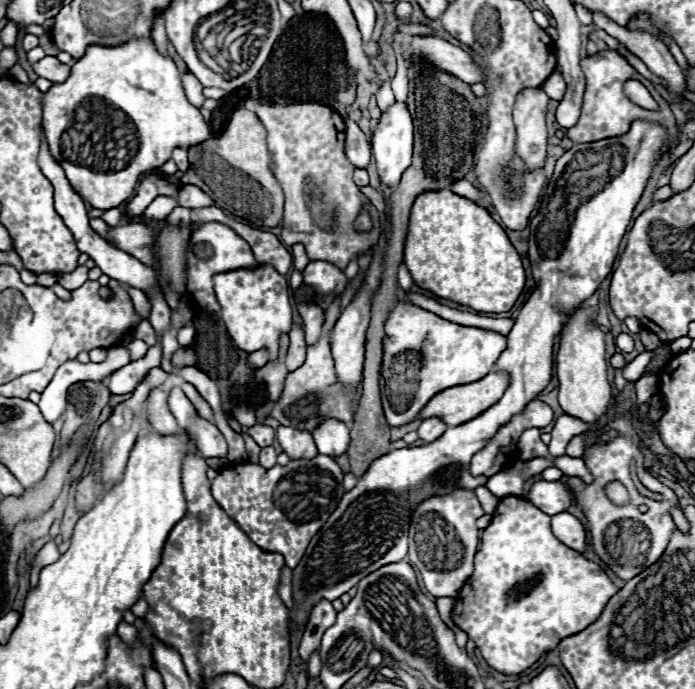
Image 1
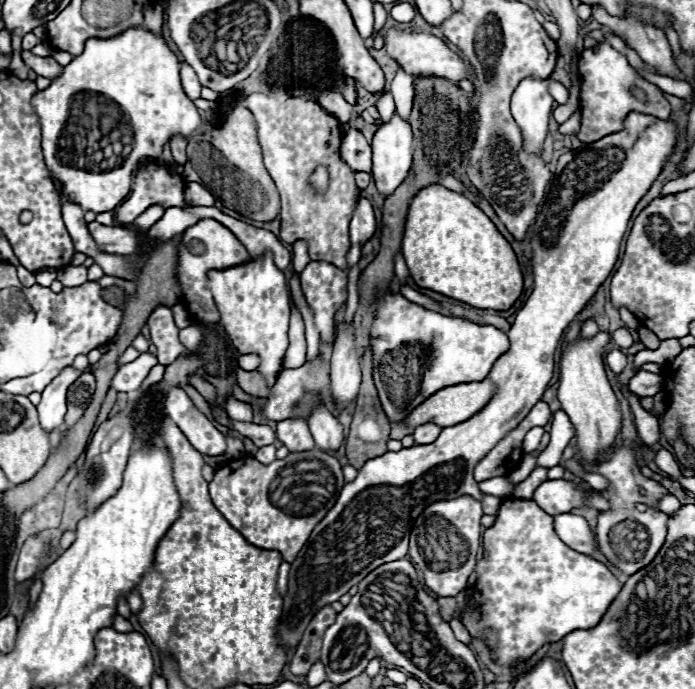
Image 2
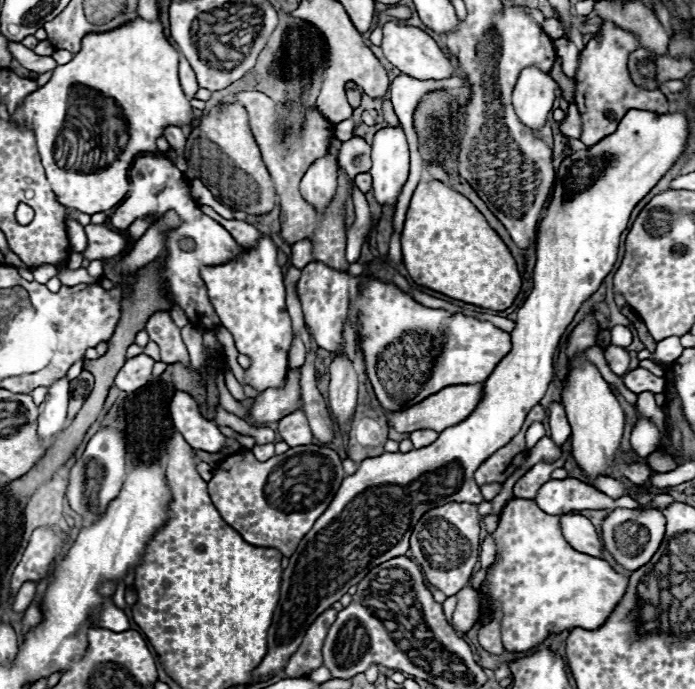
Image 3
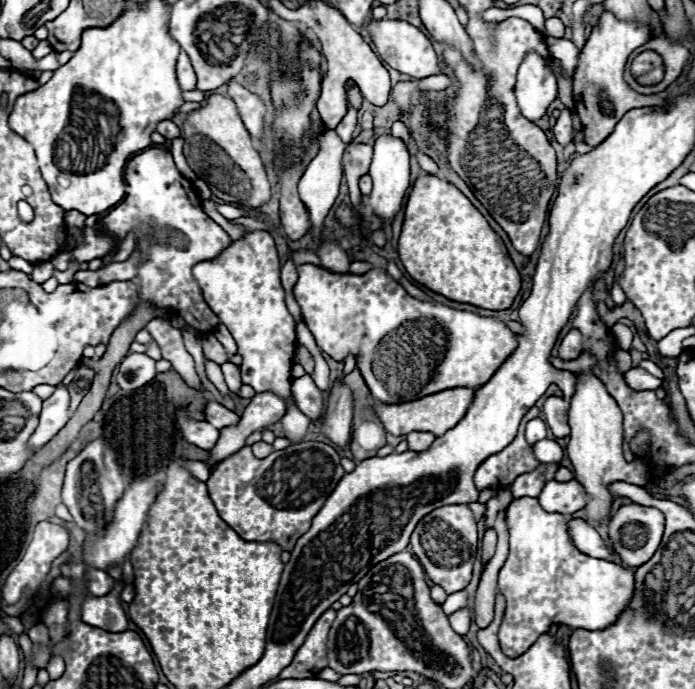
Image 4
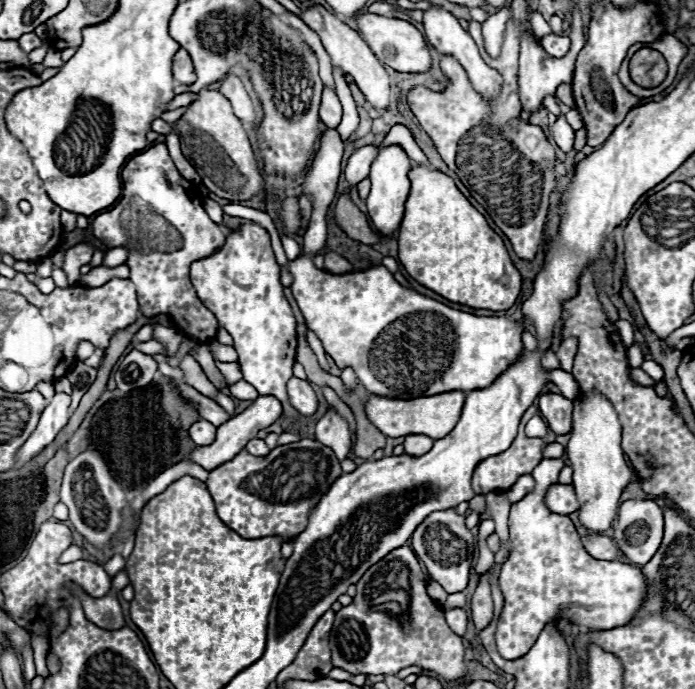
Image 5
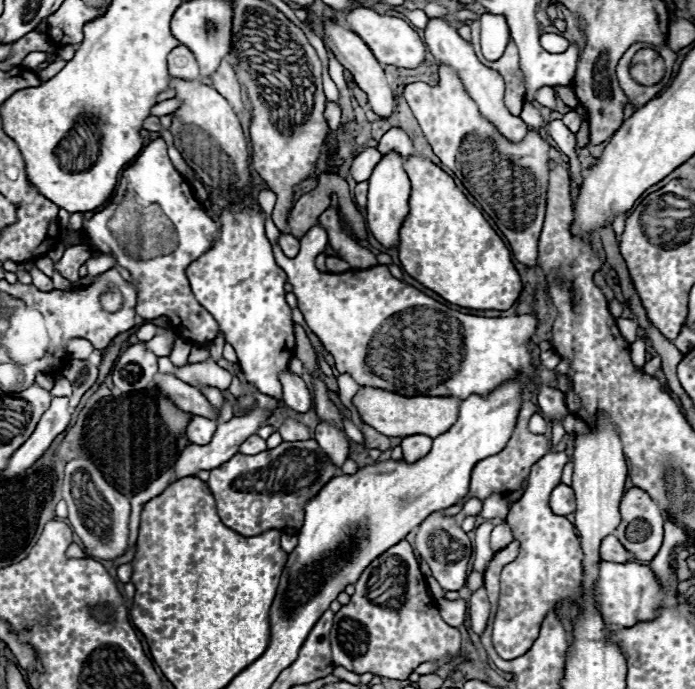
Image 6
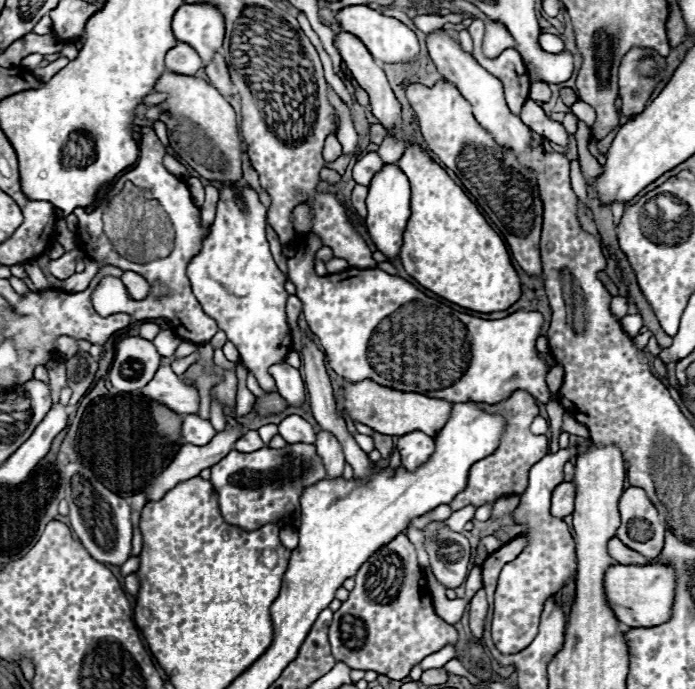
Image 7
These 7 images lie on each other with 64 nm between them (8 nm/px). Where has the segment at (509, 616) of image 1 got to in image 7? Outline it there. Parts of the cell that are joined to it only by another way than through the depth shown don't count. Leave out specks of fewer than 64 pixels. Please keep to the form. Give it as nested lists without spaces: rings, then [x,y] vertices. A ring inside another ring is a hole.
[[[580,440],[576,446],[558,450],[556,454],[546,454],[538,464],[530,468],[530,484],[520,498],[520,506],[514,510],[512,518],[516,524],[526,524],[528,530],[522,536],[528,536],[526,550],[512,562],[508,562],[498,578],[494,594],[494,620],[492,620],[492,638],[500,652],[520,652],[526,648],[538,634],[540,614],[544,602],[554,596],[564,582],[576,574],[576,554],[574,540],[570,536],[564,520],[550,516],[550,494],[564,480],[562,466],[572,458],[590,448],[588,440]],[[614,564],[608,568],[606,580],[604,580],[610,608],[614,610],[616,618],[630,628],[640,628],[640,626],[652,628],[670,620],[672,604],[676,596],[676,584],[678,584],[676,568],[660,566],[660,564],[652,564],[652,566]]]

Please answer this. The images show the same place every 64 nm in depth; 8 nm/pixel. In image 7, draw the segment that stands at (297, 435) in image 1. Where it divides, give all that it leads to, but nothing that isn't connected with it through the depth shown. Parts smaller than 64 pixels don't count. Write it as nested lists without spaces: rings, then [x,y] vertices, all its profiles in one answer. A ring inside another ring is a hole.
[[[246,180],[238,184],[220,184],[216,218],[210,232],[202,240],[200,252],[188,264],[192,292],[204,312],[218,322],[228,340],[236,344],[242,362],[254,372],[262,390],[274,392],[274,380],[268,374],[272,364],[278,364],[290,352],[290,328],[286,324],[286,274],[272,260],[266,240],[266,208]]]

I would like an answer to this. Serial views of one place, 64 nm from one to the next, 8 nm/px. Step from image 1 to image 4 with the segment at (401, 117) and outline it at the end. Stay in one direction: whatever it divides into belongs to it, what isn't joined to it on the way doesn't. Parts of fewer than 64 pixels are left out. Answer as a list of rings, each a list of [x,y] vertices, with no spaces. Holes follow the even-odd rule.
[[[390,134],[380,136],[374,144],[374,158],[368,174],[372,176],[372,182],[374,182],[374,188],[370,194],[370,206],[374,214],[382,220],[382,226],[390,226],[396,214],[400,212],[402,198],[410,186],[410,154],[406,150],[406,144],[400,138],[394,138]]]

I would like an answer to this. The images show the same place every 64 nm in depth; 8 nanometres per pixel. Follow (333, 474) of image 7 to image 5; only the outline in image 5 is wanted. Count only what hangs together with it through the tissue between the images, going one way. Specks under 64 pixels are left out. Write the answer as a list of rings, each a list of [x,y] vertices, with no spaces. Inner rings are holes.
[[[336,410],[326,412],[318,420],[318,424],[316,424],[316,440],[322,442],[324,446],[332,448],[332,452],[336,454],[336,458],[340,462],[348,458],[348,452],[352,448],[352,438],[350,438],[350,432],[348,432],[348,424]]]

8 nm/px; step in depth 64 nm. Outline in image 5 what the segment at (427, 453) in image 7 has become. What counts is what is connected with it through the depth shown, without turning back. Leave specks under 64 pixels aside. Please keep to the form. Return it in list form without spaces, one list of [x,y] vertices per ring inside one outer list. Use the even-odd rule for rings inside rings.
[[[410,434],[404,440],[404,452],[408,456],[422,456],[422,454],[426,454],[432,448],[432,442],[434,440],[424,436],[424,434]]]

